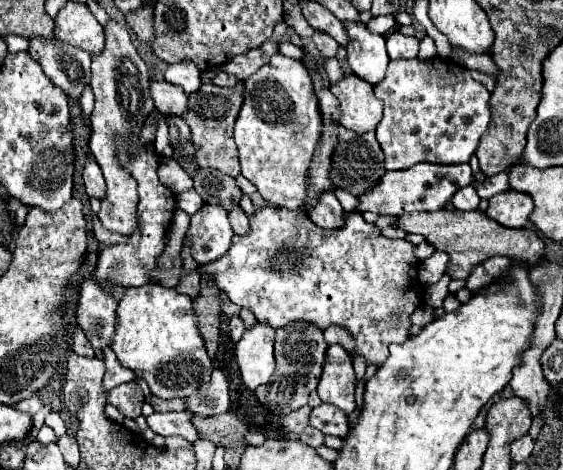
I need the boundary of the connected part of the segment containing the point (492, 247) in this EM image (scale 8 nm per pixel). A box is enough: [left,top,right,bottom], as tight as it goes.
[396,209,544,279]

